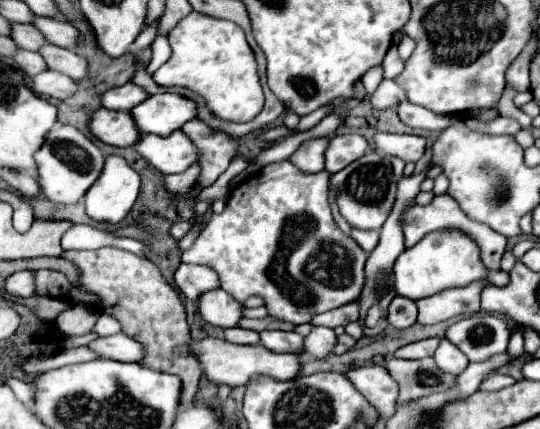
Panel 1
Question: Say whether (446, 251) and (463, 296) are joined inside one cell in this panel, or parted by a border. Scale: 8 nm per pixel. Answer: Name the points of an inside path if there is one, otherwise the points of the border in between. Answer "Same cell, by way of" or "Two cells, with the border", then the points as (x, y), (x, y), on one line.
Two cells, with the border (416, 302), (417, 300), (440, 293), (440, 291), (453, 289), (454, 287), (465, 287), (476, 281), (486, 280), (488, 283)

